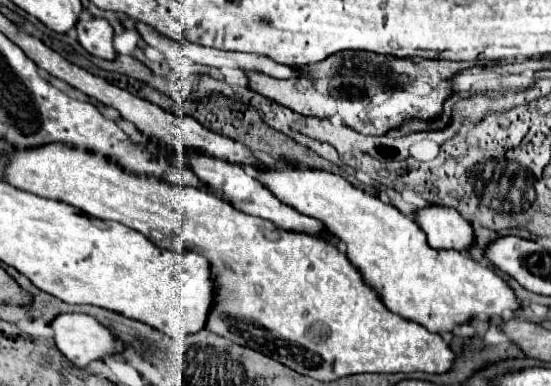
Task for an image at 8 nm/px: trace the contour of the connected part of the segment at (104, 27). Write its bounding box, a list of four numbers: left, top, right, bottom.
[77,19,117,61]

